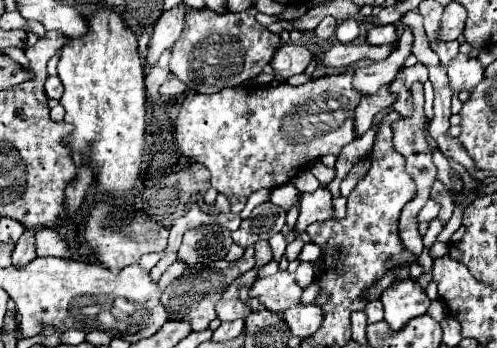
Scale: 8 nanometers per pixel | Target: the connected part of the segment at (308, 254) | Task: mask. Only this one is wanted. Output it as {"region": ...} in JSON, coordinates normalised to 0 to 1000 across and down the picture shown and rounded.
{"region":[[[616,698],[608,727],[602,733],[602,747],[632,756],[646,739],[646,716],[640,704]]]}

